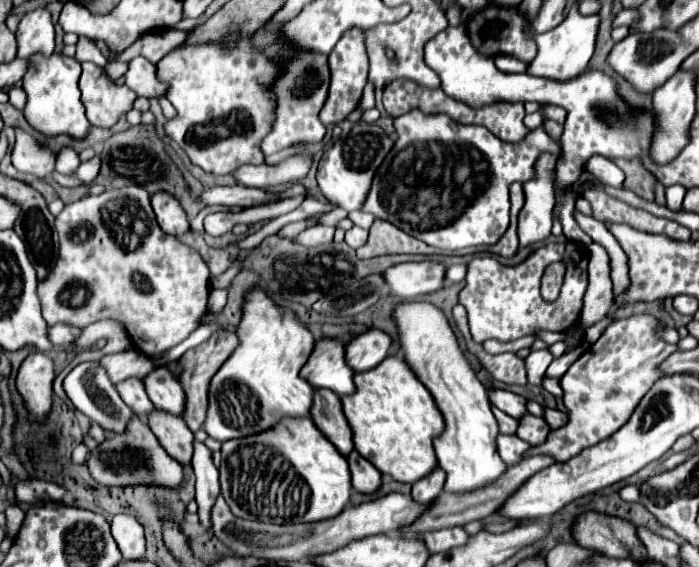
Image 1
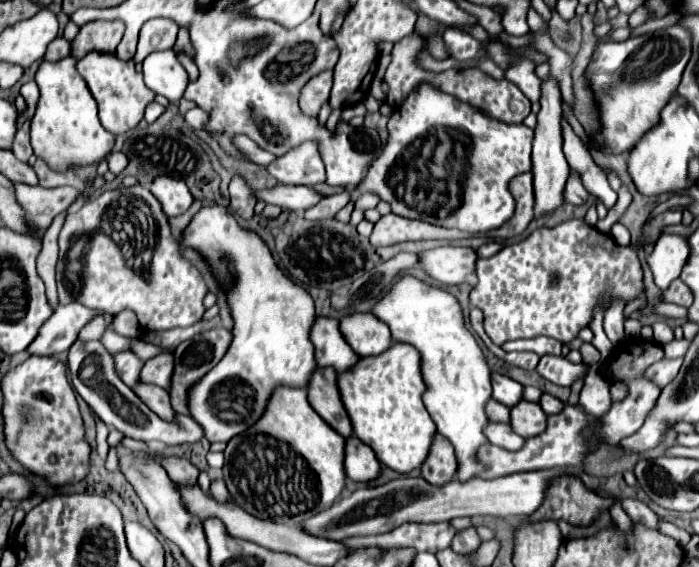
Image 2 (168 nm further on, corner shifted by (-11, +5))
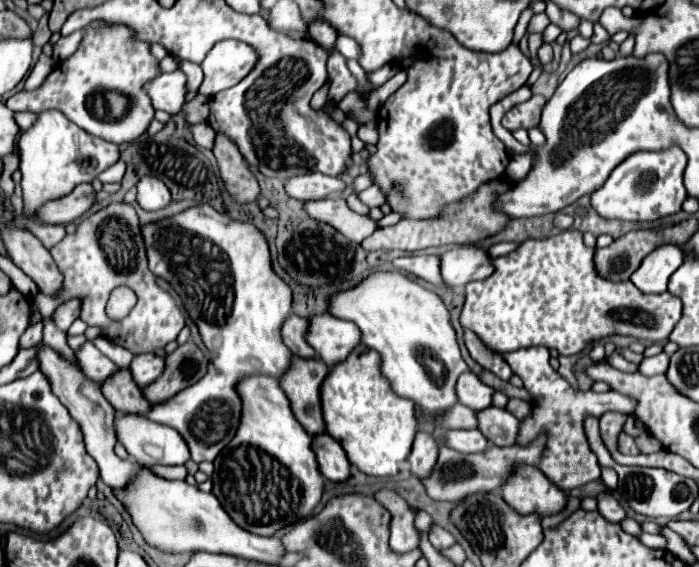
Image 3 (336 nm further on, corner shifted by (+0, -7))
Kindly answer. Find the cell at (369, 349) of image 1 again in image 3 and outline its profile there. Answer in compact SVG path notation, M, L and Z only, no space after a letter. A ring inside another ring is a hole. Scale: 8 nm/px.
M319 314L311 318L309 344L321 352L321 360L333 368L347 360L347 356L361 344L361 330L347 320L331 314Z

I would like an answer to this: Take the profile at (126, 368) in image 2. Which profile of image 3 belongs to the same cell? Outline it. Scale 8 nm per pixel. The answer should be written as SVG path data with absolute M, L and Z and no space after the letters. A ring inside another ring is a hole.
M87 342L81 350L77 350L77 360L85 376L89 376L89 380L97 384L103 384L111 374L119 370L119 366L113 364L107 356L103 356L91 342Z

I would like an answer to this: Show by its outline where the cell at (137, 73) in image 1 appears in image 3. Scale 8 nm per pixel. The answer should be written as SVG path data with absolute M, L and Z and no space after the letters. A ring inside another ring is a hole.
M179 70L171 74L159 74L157 78L149 80L143 90L151 98L155 110L177 114L185 104L185 74Z

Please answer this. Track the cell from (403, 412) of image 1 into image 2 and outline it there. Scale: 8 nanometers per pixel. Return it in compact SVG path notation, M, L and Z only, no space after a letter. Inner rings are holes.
M392 342L388 352L360 358L352 372L338 376L338 388L354 436L368 444L384 466L402 474L420 468L428 456L436 426L422 404L424 380L420 374L420 356L414 346Z

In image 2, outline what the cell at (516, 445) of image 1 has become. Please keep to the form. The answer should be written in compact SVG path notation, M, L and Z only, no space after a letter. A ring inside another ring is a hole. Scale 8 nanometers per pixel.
M490 422L488 428L484 428L484 436L488 436L488 442L506 450L516 450L524 444L524 438L516 436L510 428L510 424L496 424Z

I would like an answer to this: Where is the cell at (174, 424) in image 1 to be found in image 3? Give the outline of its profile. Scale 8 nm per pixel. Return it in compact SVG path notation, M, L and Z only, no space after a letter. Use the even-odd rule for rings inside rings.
M125 368L121 372L117 372L117 376L109 376L109 380L101 386L101 392L113 404L113 408L117 412L147 414L151 408L149 400L143 396L141 388L137 388L137 384L133 384L131 372Z

